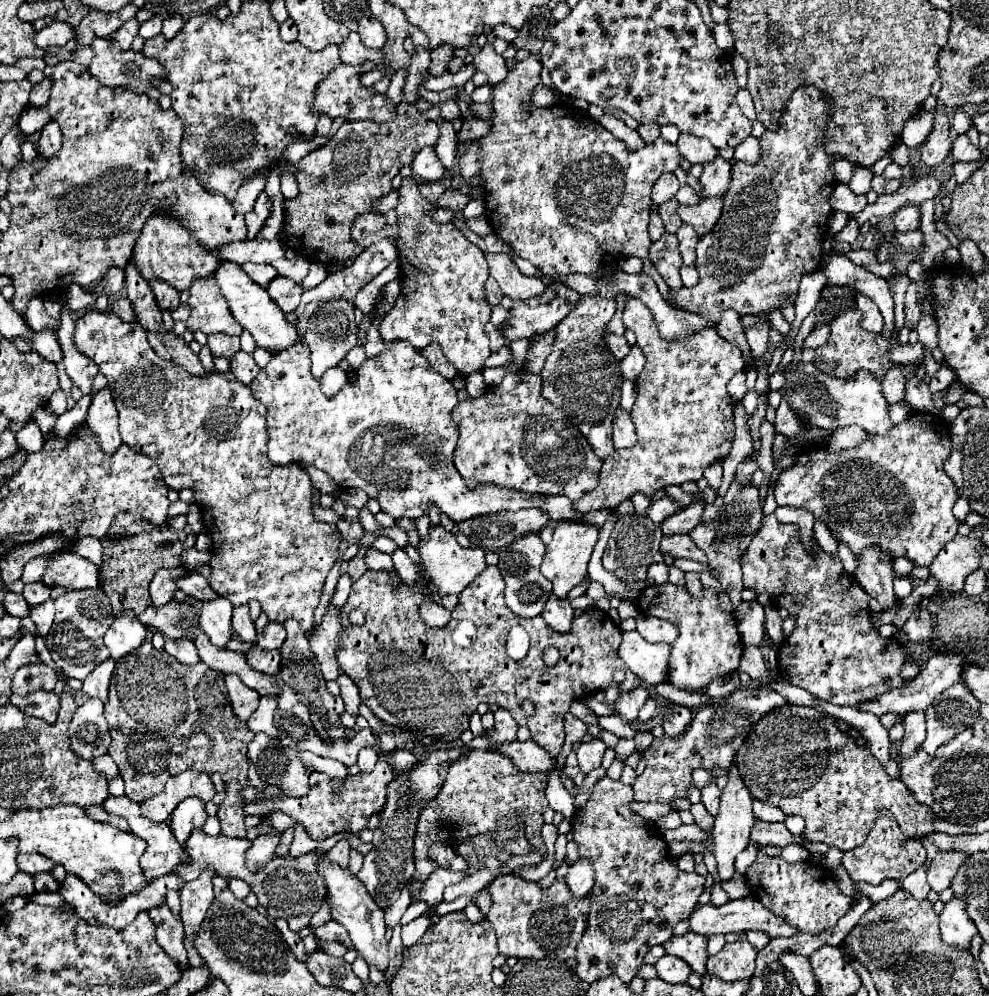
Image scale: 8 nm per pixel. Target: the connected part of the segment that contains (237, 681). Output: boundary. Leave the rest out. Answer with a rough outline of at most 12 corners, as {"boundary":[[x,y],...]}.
{"boundary":[[237,674],[225,678],[233,712],[241,720],[257,710],[261,696]]}

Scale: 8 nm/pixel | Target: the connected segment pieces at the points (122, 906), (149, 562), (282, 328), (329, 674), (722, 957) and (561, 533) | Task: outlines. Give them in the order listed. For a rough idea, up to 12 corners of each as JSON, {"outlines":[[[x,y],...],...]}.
{"outlines":[[[75,874],[59,894],[91,924],[125,928],[139,912],[181,890],[175,876],[157,878],[143,892],[119,900],[97,896]],[[115,514],[99,584],[117,616],[149,606],[159,568],[181,566],[167,524]],[[235,262],[213,278],[231,314],[269,352],[299,342],[265,288]],[[329,606],[309,636],[325,680],[337,680],[339,610]],[[749,940],[725,944],[707,960],[723,980],[751,978],[759,950]],[[555,526],[541,572],[557,598],[587,576],[599,530]]]}

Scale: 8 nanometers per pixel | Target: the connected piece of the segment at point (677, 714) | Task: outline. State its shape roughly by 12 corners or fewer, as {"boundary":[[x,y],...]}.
{"boundary":[[667,704],[663,730],[679,736],[691,722],[691,710]]}

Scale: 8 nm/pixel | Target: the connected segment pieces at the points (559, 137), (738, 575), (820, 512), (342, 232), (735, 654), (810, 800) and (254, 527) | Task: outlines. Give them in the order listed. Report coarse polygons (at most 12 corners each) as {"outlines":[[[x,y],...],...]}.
{"outlines":[[[541,60],[493,88],[459,158],[491,226],[549,278],[647,258],[663,138],[631,152],[537,108]],[[761,488],[735,502],[689,536],[707,554],[737,610],[741,558],[763,518]],[[949,428],[807,446],[779,506],[929,566],[957,534]],[[415,48],[391,122],[343,122],[295,164],[281,240],[323,264],[351,258],[359,214],[435,146],[415,107]],[[667,582],[639,608],[673,622],[669,684],[695,692],[739,668],[743,642],[719,592]],[[807,706],[765,714],[737,760],[753,798],[851,850],[875,812],[935,814]],[[85,312],[123,442],[195,490],[211,588],[311,630],[339,530],[265,410]]]}

